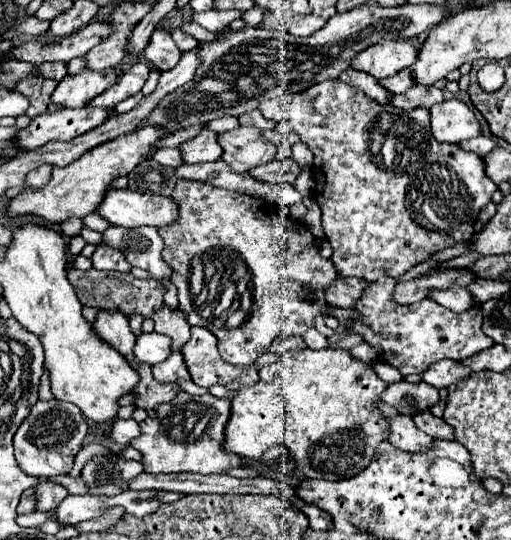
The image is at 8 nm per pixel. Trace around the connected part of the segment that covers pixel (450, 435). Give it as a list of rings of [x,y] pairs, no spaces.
[[[422,412],[422,414],[414,414],[414,422],[416,426],[430,434],[436,440],[454,440],[454,430],[452,426],[446,426],[446,422],[442,418],[432,416],[430,412]]]

